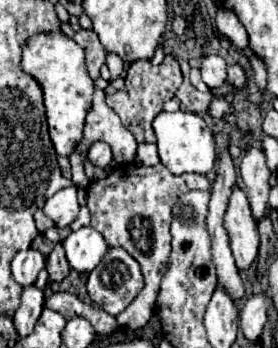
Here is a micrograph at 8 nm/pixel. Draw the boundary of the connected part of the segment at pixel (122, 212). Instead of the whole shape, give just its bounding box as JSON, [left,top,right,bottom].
[87,164,209,330]

